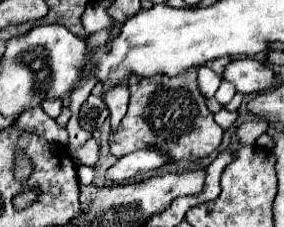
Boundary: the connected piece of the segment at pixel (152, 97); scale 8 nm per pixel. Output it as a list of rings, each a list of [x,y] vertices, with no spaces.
[[[196,69],[172,79],[168,79],[168,75],[156,75],[156,79],[130,79],[128,89],[128,113],[118,131],[110,135],[112,155],[124,157],[132,151],[154,147],[168,153],[172,161],[178,161],[206,157],[220,147],[224,129],[214,121],[214,115],[206,107],[206,99],[198,89]]]

